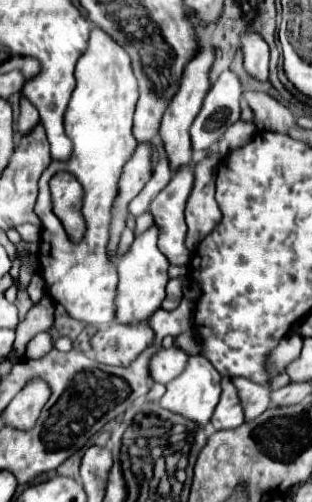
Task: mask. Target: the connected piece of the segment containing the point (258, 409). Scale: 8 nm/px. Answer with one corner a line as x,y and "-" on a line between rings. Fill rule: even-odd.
234,377
232,381
234,381
238,395
240,395
245,421
252,421
258,415
262,415
266,411
266,407
270,405
268,387
256,385
256,383
252,383
248,379
240,379
240,377

